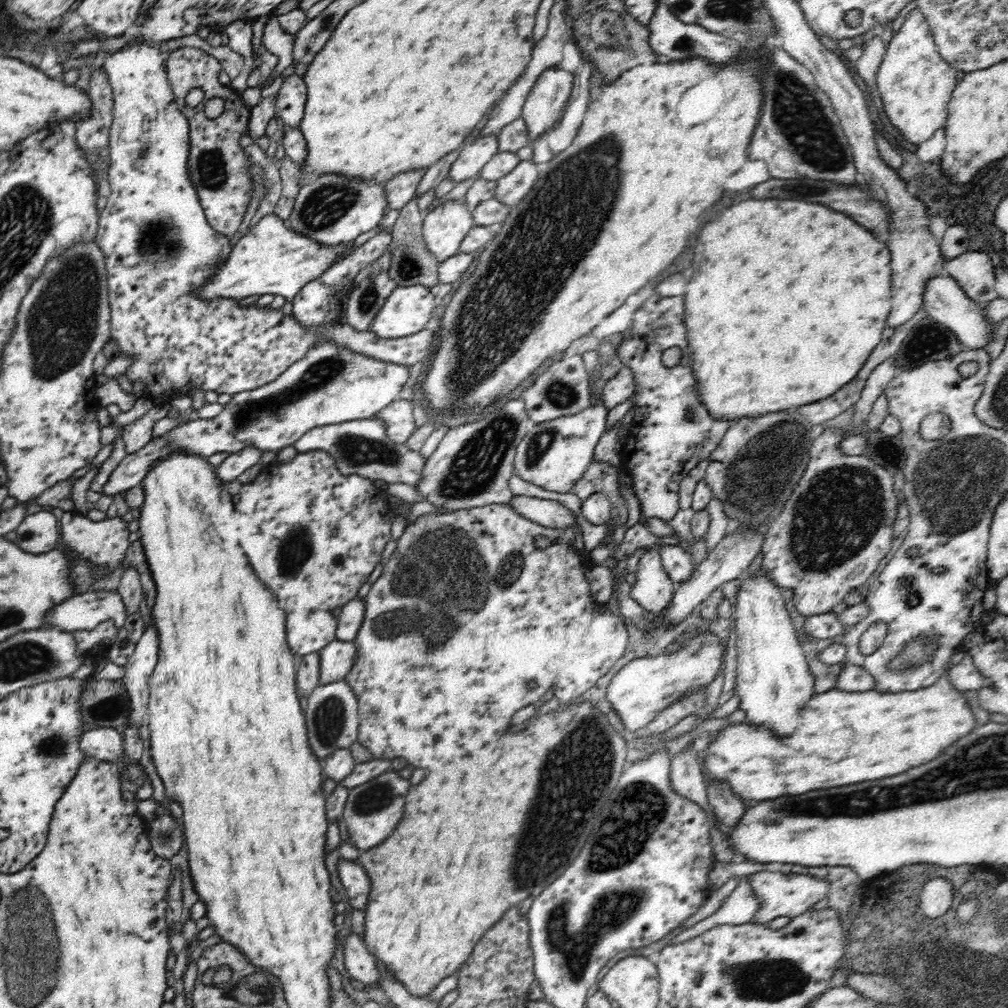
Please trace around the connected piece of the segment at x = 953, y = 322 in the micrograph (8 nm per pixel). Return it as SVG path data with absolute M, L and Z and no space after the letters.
M947 274L942 276L932 276L926 280L923 286L924 302L922 310L928 314L928 318L945 326L954 333L954 336L971 349L982 349L983 346L992 338L994 326L989 326L984 319L985 304L978 304L966 297L961 287Z

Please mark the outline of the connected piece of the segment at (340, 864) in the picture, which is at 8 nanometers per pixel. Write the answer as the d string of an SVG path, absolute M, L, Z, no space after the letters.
M342 858L337 860L336 868L338 878L352 906L363 910L370 890L370 881L364 869L355 861L349 861Z

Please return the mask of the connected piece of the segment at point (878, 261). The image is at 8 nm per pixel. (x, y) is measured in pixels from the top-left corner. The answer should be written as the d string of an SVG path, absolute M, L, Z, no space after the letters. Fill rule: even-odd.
M746 200L728 208L722 220L714 226L706 226L696 242L694 252L694 274L686 284L684 294L684 316L686 348L683 356L687 358L695 383L695 395L705 407L712 420L728 420L730 424L742 418L760 418L772 412L793 411L820 402L836 394L860 373L864 363L881 341L882 330L892 309L890 282L890 251L886 244L874 240L864 228L856 226L844 214L836 214L818 204L788 202L788 200Z

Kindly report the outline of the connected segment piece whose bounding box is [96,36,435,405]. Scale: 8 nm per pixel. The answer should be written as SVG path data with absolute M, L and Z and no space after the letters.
M134 38L132 42L128 42L122 45L118 50L115 50L111 55L106 55L101 58L101 65L106 69L109 76L109 83L113 90L113 120L111 127L109 128L109 168L108 168L108 180L109 180L109 194L107 195L106 208L102 210L102 214L99 215L98 232L96 236L97 244L100 246L101 252L105 257L105 266L107 269L107 280L109 290L109 304L111 307L111 338L118 341L121 346L121 354L135 354L139 358L135 364L126 373L130 380L142 380L145 384L143 397L149 397L155 405L164 404L170 402L166 392L173 390L175 397L180 395L189 394L189 391L193 388L201 388L206 392L208 390L214 390L217 394L236 394L253 388L258 388L264 384L269 384L276 380L276 378L286 371L288 366L292 366L303 354L307 351L308 347L311 347L312 343L315 343L318 339L330 339L334 343L340 343L340 345L346 345L350 347L352 351L358 353L364 353L370 357L376 357L387 363L400 364L401 366L408 367L414 365L417 362L426 360L431 355L435 344L435 334L433 331L424 328L411 335L399 338L399 339L381 339L377 338L374 333L368 331L358 331L352 328L345 319L338 324L332 324L332 326L322 326L322 328L312 328L312 330L305 330L298 326L292 316L284 317L283 313L278 311L268 311L268 308L257 310L254 306L246 306L245 308L238 308L236 303L238 301L220 300L216 303L204 303L200 301L198 297L194 297L195 288L203 281L212 276L212 272L216 272L216 268L220 266L220 262L228 256L228 252L232 250L229 246L228 238L222 235L216 236L214 230L210 228L210 225L205 219L205 214L200 208L198 197L195 188L192 188L191 180L188 178L187 173L187 156L189 147L189 124L186 117L183 115L177 102L175 101L175 92L172 90L171 84L167 79L167 72L164 66L164 55L160 51L160 47L154 40L145 40L145 38Z

